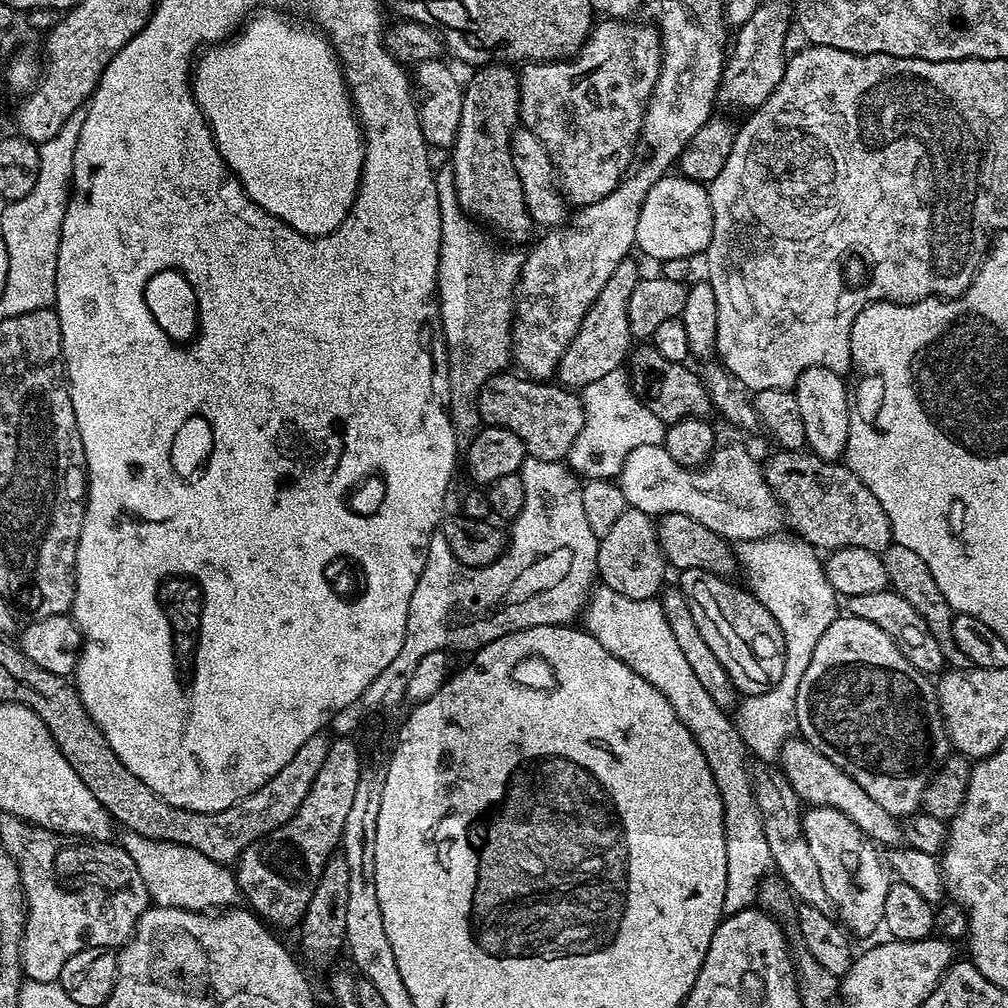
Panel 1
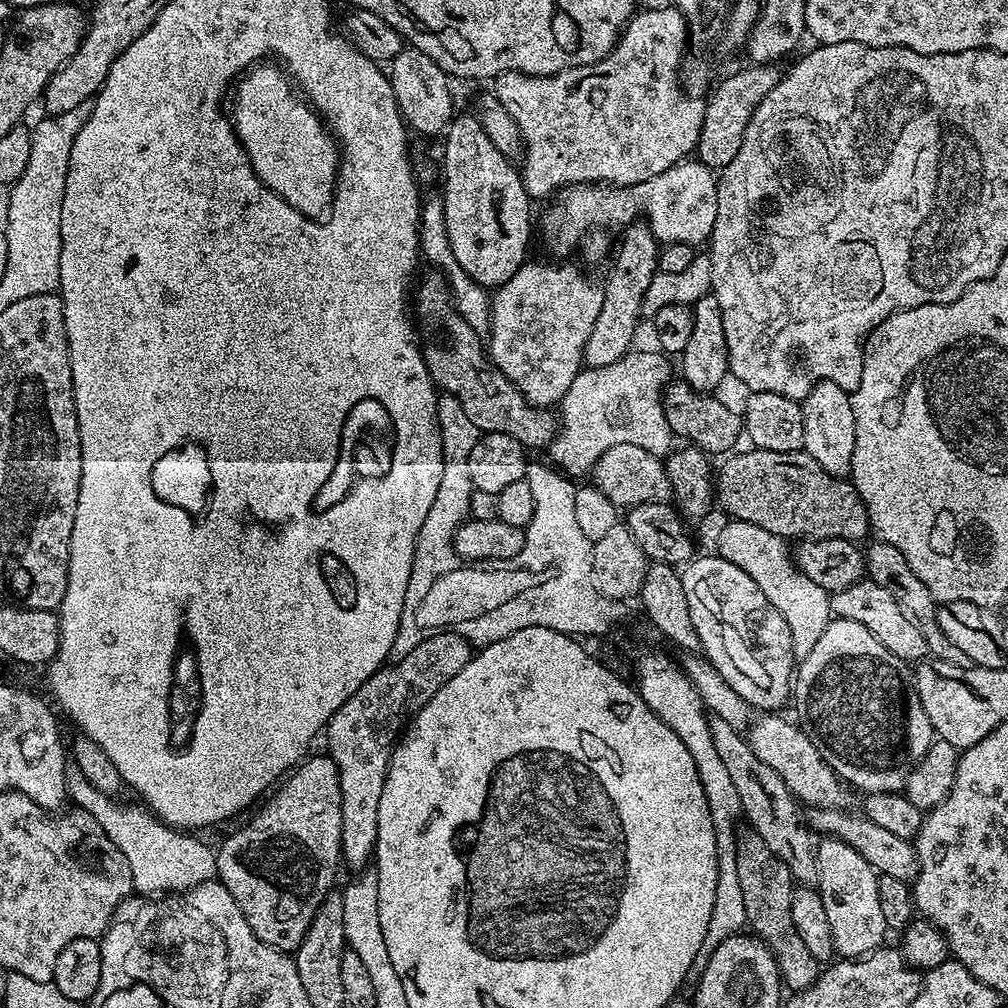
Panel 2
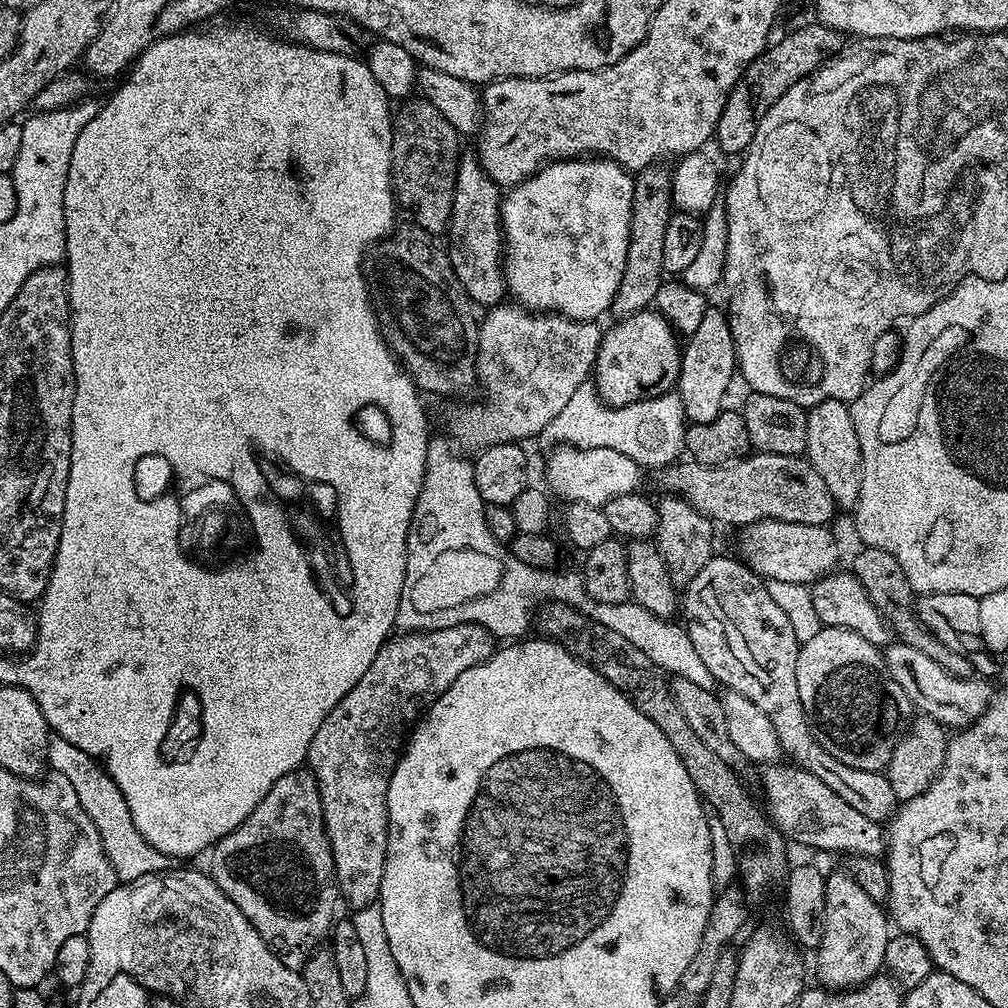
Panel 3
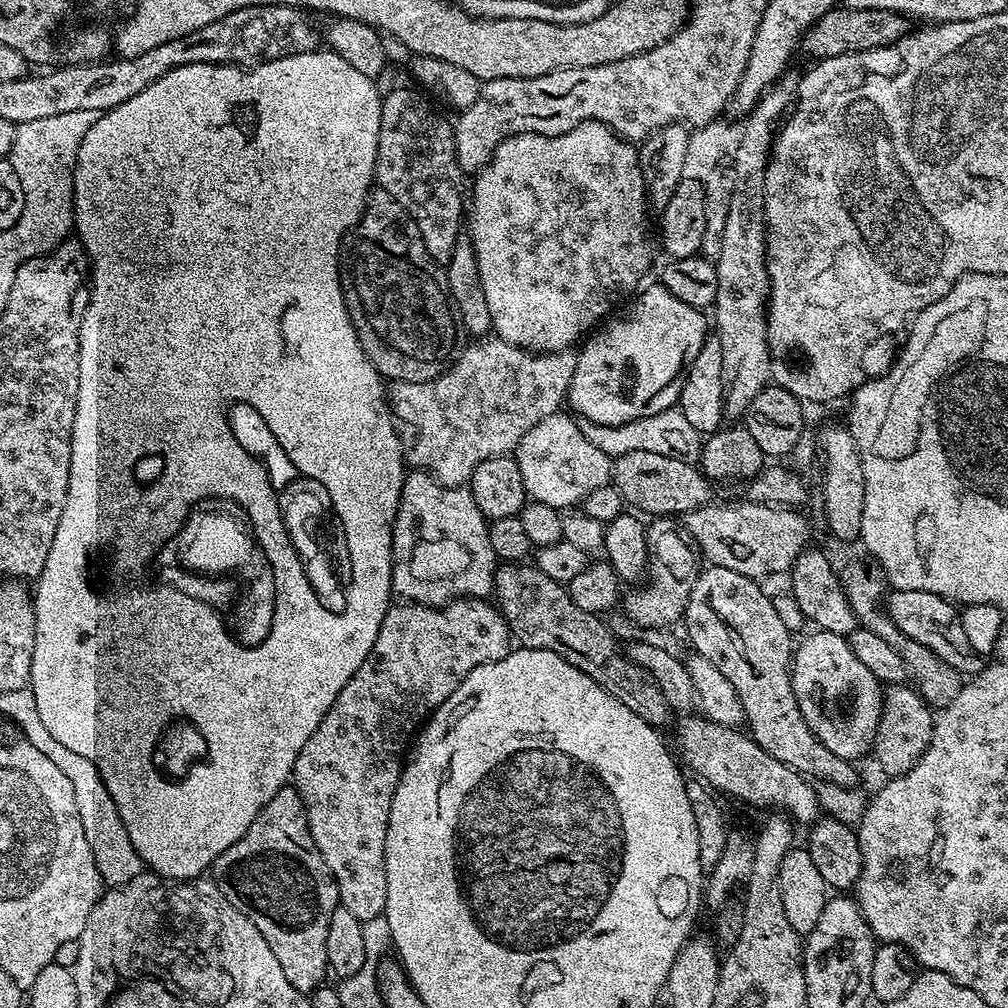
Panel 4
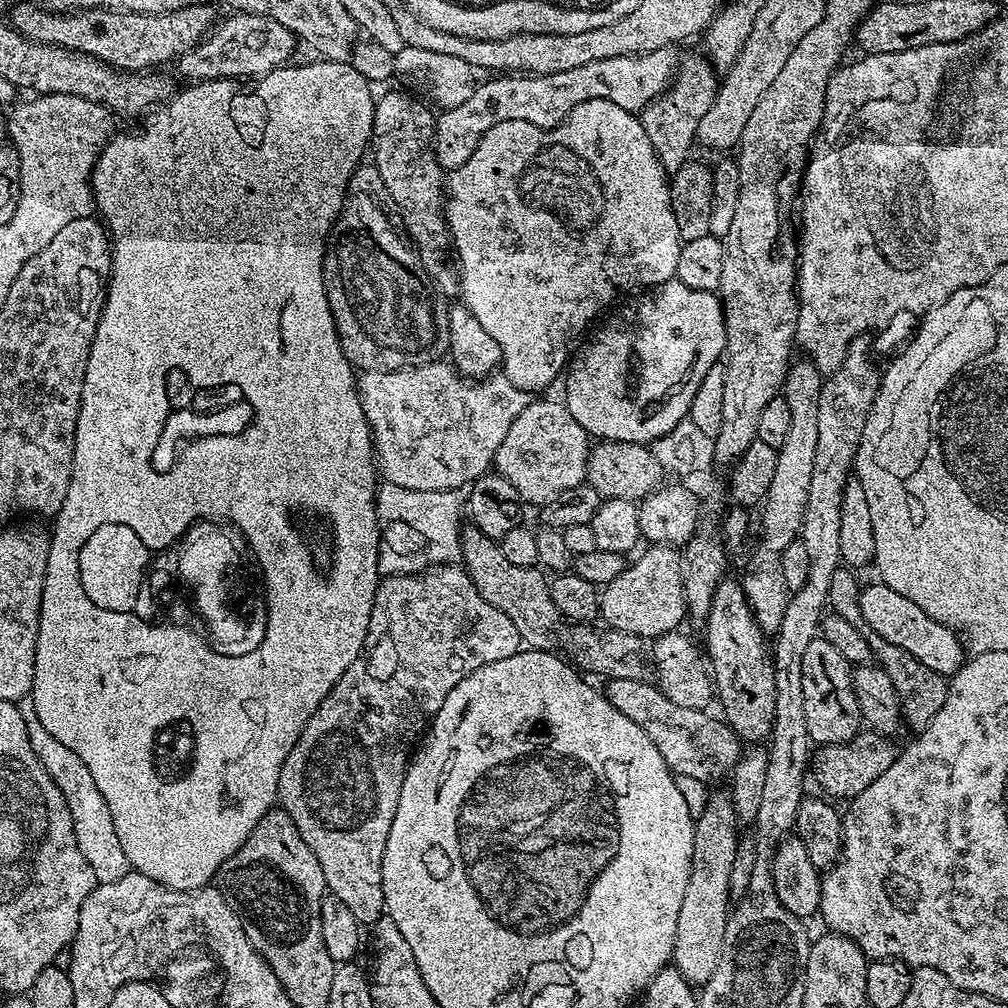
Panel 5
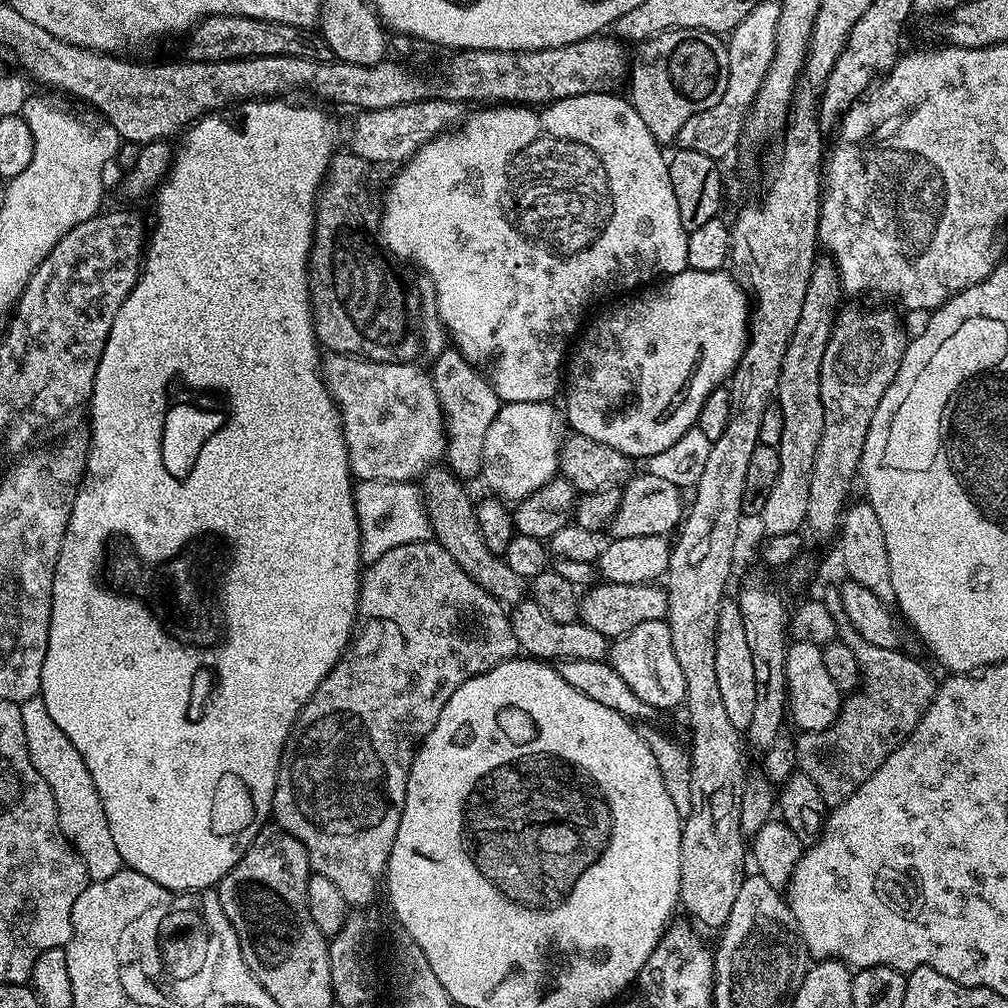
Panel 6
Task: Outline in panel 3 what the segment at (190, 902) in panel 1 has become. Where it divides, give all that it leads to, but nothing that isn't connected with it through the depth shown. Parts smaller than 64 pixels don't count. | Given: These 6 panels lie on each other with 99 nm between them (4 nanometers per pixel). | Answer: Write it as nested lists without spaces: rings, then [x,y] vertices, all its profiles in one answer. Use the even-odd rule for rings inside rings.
[[[52,734],[48,738],[47,767],[53,773],[66,777],[70,786],[74,786],[74,794],[78,794],[82,810],[86,810],[102,838],[106,858],[110,858],[110,866],[114,866],[117,881],[137,880],[146,874],[169,871],[170,857],[154,850],[154,846],[138,834],[134,818],[130,818],[130,806],[126,806],[126,798],[122,798],[122,790],[118,790],[114,778],[110,778],[97,757],[86,754],[86,750],[78,750],[74,742],[66,742],[66,738]]]

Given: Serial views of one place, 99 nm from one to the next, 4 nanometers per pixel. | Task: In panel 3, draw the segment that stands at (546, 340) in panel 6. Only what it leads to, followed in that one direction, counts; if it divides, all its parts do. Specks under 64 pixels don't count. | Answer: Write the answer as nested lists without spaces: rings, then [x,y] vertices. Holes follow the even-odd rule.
[[[577,158],[553,160],[521,184],[511,185],[500,201],[500,227],[504,234],[502,267],[507,295],[531,313],[550,312],[571,320],[599,321],[599,316],[611,309],[622,282],[622,270],[626,268],[632,182],[633,177],[613,160]],[[575,252],[580,252],[584,264],[572,264]]]

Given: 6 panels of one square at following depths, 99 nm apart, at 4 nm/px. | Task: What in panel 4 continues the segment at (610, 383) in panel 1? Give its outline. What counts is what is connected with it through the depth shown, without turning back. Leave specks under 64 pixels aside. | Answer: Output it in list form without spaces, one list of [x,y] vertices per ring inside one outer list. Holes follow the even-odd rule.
[[[679,407],[668,408],[664,412],[654,414],[650,418],[638,418],[629,424],[623,424],[617,428],[595,424],[586,419],[579,421],[582,434],[598,450],[602,450],[610,458],[630,454],[630,450],[650,450],[650,454],[662,454],[670,458],[685,460],[687,464],[696,464],[700,459],[702,447],[702,433],[690,426],[686,414],[682,414]]]

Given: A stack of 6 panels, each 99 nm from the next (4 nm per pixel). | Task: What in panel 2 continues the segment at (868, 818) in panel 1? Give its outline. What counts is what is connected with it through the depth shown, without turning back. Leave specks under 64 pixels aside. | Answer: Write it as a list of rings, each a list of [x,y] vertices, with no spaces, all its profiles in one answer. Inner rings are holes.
[[[760,714],[751,721],[746,729],[746,739],[750,750],[770,766],[771,770],[783,778],[786,786],[801,805],[809,808],[839,808],[843,809],[848,800],[845,785],[836,771],[833,770],[826,758],[818,754],[818,746],[810,742],[810,738],[791,719],[783,720],[780,714]],[[792,723],[792,724],[791,724]]]

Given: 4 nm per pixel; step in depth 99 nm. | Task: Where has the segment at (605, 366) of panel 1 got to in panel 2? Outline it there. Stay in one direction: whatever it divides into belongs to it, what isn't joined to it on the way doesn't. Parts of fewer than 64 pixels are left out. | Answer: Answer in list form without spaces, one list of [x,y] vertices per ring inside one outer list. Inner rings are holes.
[[[640,218],[623,225],[620,236],[620,249],[611,257],[612,269],[608,272],[608,281],[603,281],[604,297],[602,310],[598,310],[598,322],[586,338],[584,362],[587,367],[601,368],[618,362],[633,347],[632,339],[636,336],[636,327],[642,321],[646,290],[654,282],[660,266],[660,249],[662,247],[650,226]]]

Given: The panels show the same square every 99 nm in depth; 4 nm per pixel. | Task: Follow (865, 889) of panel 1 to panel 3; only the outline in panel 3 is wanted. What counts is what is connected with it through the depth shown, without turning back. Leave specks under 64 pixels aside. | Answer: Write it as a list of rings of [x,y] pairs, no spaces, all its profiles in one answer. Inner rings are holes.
[[[840,870],[826,879],[826,918],[822,942],[814,949],[819,983],[829,990],[847,990],[871,980],[884,968],[890,920],[885,909],[858,886],[847,871]]]

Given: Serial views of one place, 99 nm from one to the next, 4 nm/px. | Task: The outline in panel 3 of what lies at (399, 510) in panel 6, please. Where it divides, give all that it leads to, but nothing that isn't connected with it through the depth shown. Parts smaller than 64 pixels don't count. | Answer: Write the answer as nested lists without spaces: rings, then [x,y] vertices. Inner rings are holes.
[[[433,435],[428,441],[424,481],[412,511],[406,542],[406,578],[402,582],[396,628],[401,633],[429,632],[459,624],[482,624],[493,637],[520,638],[527,633],[524,631],[531,620],[533,623],[538,609],[549,602],[583,609],[589,603],[589,598],[583,575],[579,571],[556,572],[552,568],[526,566],[526,562],[518,562],[518,558],[514,558],[511,551],[502,546],[494,534],[490,534],[484,517],[486,505],[472,477],[473,461],[469,457],[467,460],[459,456],[453,441],[447,435],[444,436]]]

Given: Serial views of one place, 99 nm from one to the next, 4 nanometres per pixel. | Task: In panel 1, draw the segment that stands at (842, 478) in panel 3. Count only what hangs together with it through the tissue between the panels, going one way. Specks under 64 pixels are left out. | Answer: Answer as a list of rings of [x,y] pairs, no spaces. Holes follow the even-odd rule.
[[[822,366],[807,368],[798,379],[794,389],[798,398],[798,411],[802,414],[802,426],[806,426],[805,445],[812,455],[839,461],[846,450],[846,438],[850,434],[850,388],[844,385],[845,377]]]

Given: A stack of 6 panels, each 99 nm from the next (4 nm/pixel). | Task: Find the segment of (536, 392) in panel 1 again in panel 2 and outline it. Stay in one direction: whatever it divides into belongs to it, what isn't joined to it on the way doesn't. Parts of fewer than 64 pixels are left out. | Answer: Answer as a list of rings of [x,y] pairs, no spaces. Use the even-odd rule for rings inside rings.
[[[440,274],[432,275],[436,276],[420,284],[418,328],[423,335],[419,337],[418,343],[433,385],[441,393],[458,398],[458,402],[462,402],[462,410],[466,410],[466,418],[470,418],[470,422],[474,422],[481,433],[510,434],[518,438],[525,449],[547,449],[556,437],[557,417],[547,408],[529,404],[514,382],[510,382],[490,363],[481,333],[475,332],[470,322],[466,322],[466,318],[456,312],[447,279]],[[423,331],[428,336],[424,336]]]

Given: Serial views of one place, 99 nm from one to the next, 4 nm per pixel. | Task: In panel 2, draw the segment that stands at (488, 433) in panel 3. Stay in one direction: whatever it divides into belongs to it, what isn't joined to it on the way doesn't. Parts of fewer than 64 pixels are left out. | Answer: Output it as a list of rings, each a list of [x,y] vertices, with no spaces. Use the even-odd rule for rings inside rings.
[[[525,262],[510,282],[495,289],[486,351],[495,368],[514,382],[529,404],[551,409],[570,390],[570,382],[585,367],[586,338],[598,322],[603,297],[603,287],[572,264]]]

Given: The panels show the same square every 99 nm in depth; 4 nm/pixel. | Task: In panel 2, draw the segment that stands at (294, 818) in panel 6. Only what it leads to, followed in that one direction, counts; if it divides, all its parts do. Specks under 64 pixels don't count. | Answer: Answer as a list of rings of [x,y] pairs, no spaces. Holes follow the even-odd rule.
[[[439,632],[436,636],[431,636],[429,640],[423,640],[421,644],[414,646],[414,650],[410,650],[410,654],[406,654],[406,658],[379,668],[329,718],[326,725],[329,752],[327,755],[334,765],[334,772],[338,777],[338,788],[340,784],[338,835],[343,863],[345,860],[350,867],[360,870],[367,865],[364,864],[367,860],[369,863],[373,859],[376,846],[376,807],[382,798],[382,786],[386,782],[388,764],[392,761],[392,750],[398,743],[398,737],[405,731],[406,725],[412,717],[422,710],[422,706],[426,706],[426,702],[430,702],[430,698],[434,698],[434,694],[438,694],[438,690],[442,690],[442,686],[446,686],[446,682],[450,682],[450,678],[454,678],[454,674],[458,674],[458,670],[462,670],[462,666],[466,666],[472,661],[473,655],[473,645],[469,644],[466,638],[453,632]]]

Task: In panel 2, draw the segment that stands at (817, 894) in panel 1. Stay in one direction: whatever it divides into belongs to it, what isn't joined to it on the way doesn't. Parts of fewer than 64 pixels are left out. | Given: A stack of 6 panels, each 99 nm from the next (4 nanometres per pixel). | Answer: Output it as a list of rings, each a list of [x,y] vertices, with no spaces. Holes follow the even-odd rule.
[[[709,715],[706,720],[708,724],[708,736],[712,739],[712,748],[724,768],[724,772],[736,792],[736,796],[742,806],[742,810],[749,822],[747,824],[751,831],[756,832],[766,846],[787,864],[792,874],[793,881],[802,886],[817,885],[817,858],[813,835],[805,822],[801,807],[793,793],[786,786],[783,778],[771,770],[756,754],[750,750],[747,739],[737,729],[730,726],[730,722],[722,722],[722,718]]]

